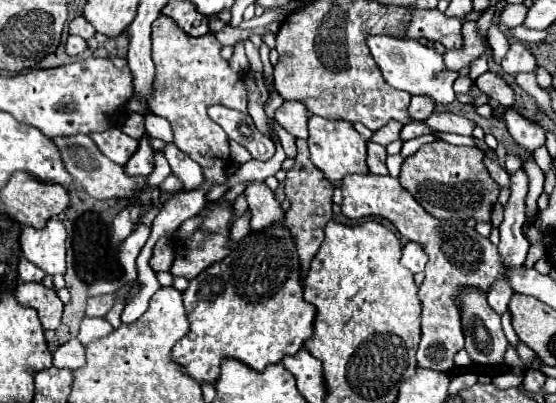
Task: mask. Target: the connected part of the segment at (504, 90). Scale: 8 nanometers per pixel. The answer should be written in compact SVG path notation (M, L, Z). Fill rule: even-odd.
M487 71L487 73L483 73L475 83L477 83L477 87L479 87L483 93L487 93L491 99L499 101L501 107L507 109L507 107L511 107L511 105L515 103L515 93L513 93L513 89L505 83L503 77Z

